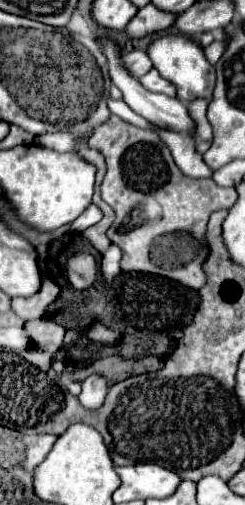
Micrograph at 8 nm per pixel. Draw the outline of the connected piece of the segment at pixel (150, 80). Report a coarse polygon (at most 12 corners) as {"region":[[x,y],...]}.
{"region":[[151,68],[139,80],[149,92],[175,96],[175,86]]}

